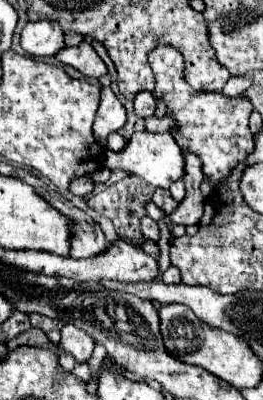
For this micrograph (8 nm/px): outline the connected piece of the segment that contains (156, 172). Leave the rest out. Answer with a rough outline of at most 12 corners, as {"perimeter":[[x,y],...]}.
{"perimeter":[[135,133],[105,167],[169,189],[185,177],[171,133]]}

